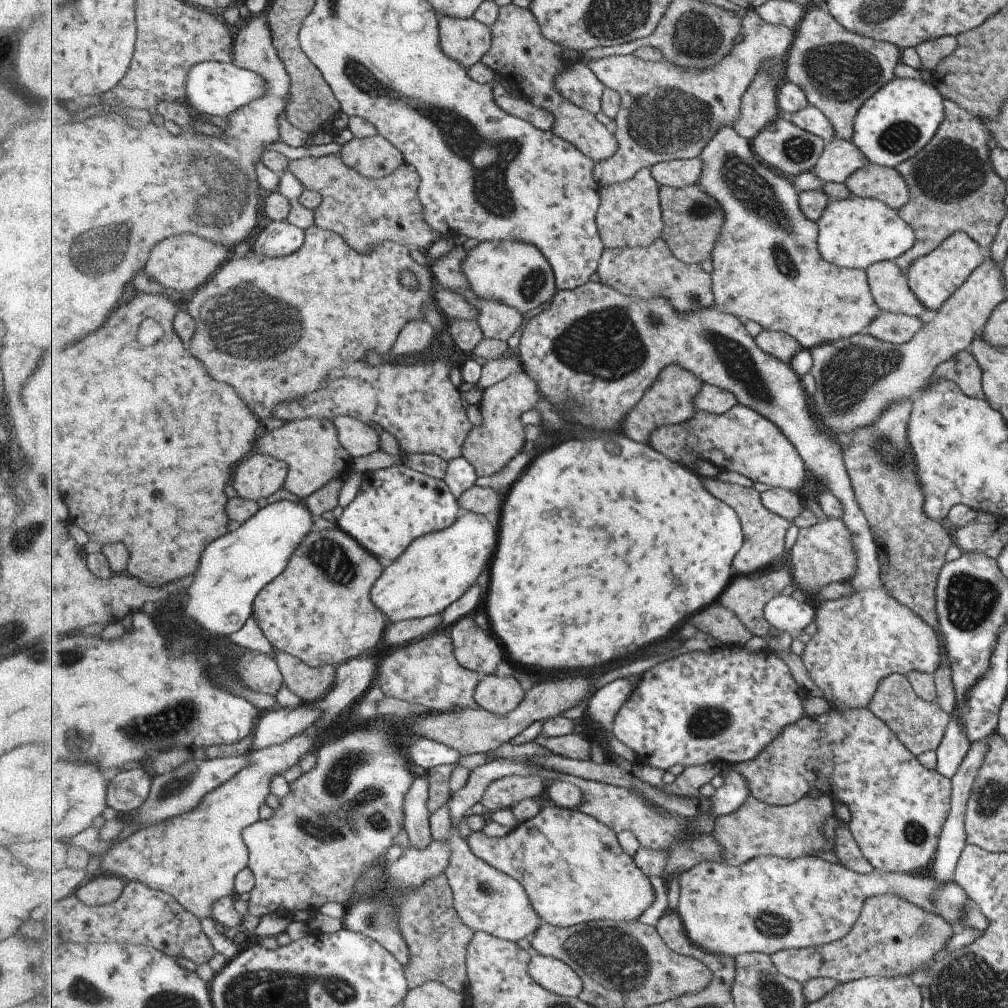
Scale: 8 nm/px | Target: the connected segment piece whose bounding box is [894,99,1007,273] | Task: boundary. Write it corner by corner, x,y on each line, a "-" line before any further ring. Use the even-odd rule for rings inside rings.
943,99
944,117
937,127
935,134
927,144
915,154
901,162
895,168
905,179
910,199
898,208
898,215
914,230
915,240
909,250
906,250
894,261
905,273
908,264
914,259
931,252
944,241
944,238
951,236
957,231
965,233
972,241
975,241
981,250
988,250
991,246
994,234
997,232
1000,220
1005,216
1006,206
1004,196
1007,194
1003,179
994,174
990,165
988,154
990,153
987,142
990,139
990,132
984,124
969,111
960,107
956,102

